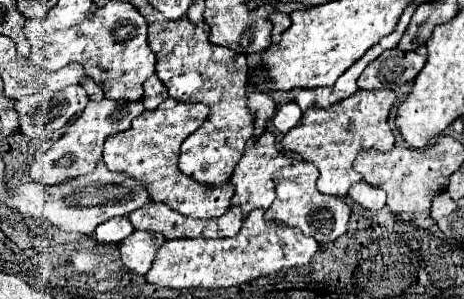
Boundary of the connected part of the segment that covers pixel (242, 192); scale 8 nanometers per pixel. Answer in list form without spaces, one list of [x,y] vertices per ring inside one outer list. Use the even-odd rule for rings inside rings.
[[[264,130],[256,140],[248,140],[244,156],[236,164],[236,168],[232,172],[232,178],[230,178],[236,186],[236,192],[232,196],[232,206],[240,206],[244,216],[254,208],[264,208],[266,210],[274,202],[272,174],[278,172],[280,168],[288,166],[288,164],[292,164],[290,156],[276,146],[276,136],[270,130]]]

